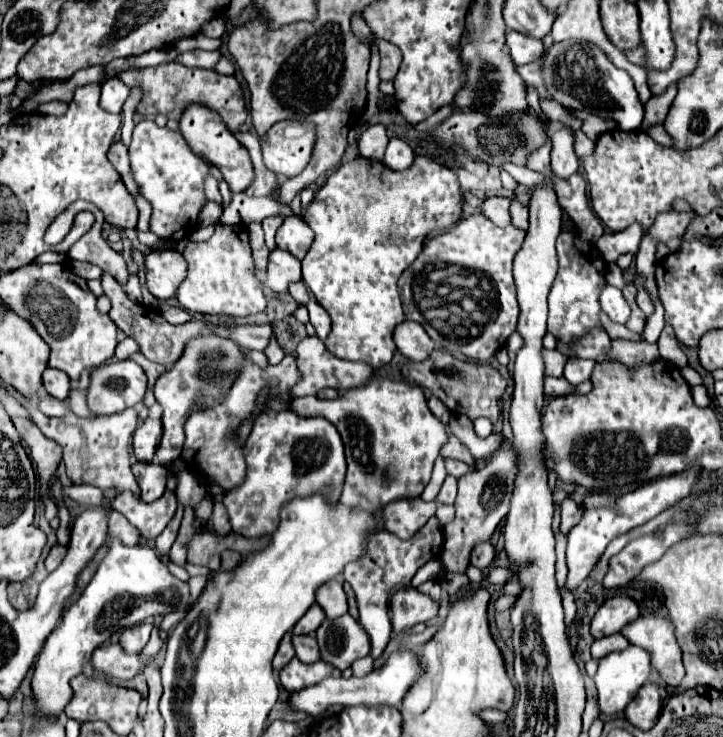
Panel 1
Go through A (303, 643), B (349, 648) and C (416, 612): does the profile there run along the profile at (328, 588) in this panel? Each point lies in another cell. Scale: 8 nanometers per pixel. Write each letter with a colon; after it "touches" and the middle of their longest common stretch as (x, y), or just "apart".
A: apart
B: touches (335, 617)
C: apart

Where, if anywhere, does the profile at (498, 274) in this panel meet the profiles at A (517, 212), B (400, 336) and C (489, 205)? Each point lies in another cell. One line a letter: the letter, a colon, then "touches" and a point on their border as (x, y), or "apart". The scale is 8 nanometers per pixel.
A: touches (518, 226)
B: touches (424, 329)
C: touches (493, 221)

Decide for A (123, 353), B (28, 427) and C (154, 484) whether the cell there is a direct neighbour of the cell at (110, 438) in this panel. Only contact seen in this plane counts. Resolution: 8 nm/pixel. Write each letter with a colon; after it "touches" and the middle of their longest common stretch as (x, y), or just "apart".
A: apart
B: touches (48, 437)
C: touches (136, 481)

